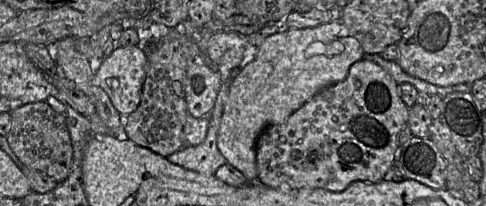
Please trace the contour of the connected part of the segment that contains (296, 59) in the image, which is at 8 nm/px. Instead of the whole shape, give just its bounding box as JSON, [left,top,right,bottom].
[217,17,363,182]

